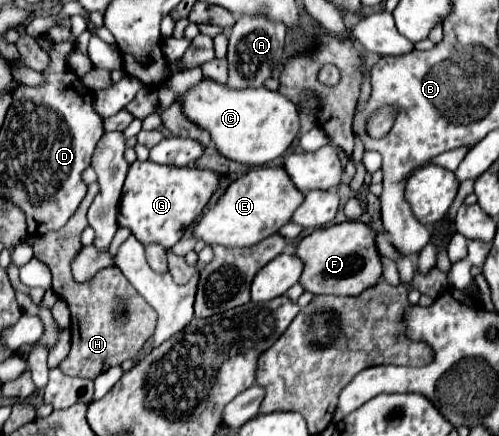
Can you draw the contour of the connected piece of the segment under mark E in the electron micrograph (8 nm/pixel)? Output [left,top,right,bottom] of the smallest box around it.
[192,167,304,247]

